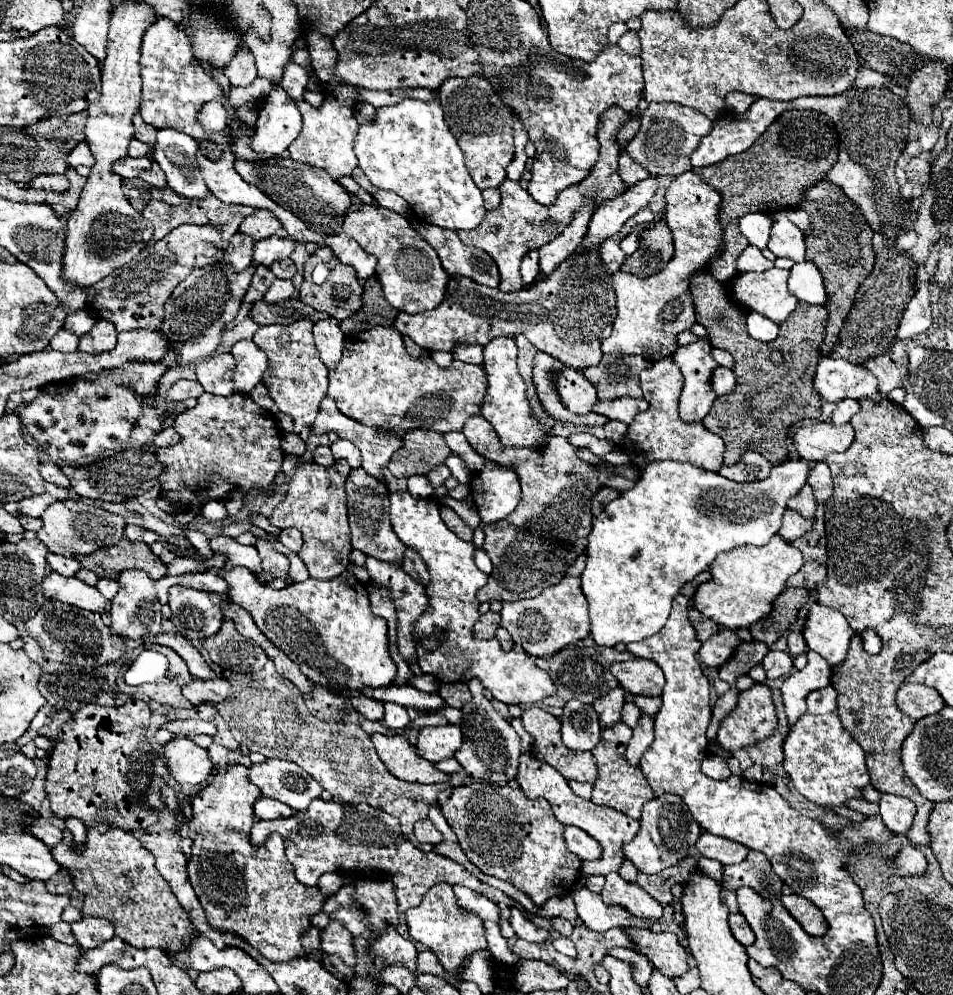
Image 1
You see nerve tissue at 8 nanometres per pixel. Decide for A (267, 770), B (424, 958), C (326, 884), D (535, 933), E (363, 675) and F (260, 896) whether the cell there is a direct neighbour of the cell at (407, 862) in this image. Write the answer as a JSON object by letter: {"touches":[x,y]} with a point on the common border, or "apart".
{"A":{"touches":[308,806]},"B":"apart","C":{"touches":[325,873]},"D":{"touches":[510,914]},"E":"apart","F":{"touches":[266,838]}}

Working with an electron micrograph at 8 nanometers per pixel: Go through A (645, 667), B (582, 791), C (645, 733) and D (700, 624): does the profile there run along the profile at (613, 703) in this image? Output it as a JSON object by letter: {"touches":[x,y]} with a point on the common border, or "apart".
{"A":{"touches":[623,689]},"B":"apart","C":"apart","D":"apart"}

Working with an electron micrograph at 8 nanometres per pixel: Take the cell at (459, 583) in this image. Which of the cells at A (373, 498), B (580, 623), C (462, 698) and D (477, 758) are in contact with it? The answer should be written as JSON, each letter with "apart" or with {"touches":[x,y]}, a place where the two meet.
{"A":{"touches":[391,523]},"B":{"touches":[525,652]},"C":{"touches":[453,682]},"D":{"touches":[479,680]}}

